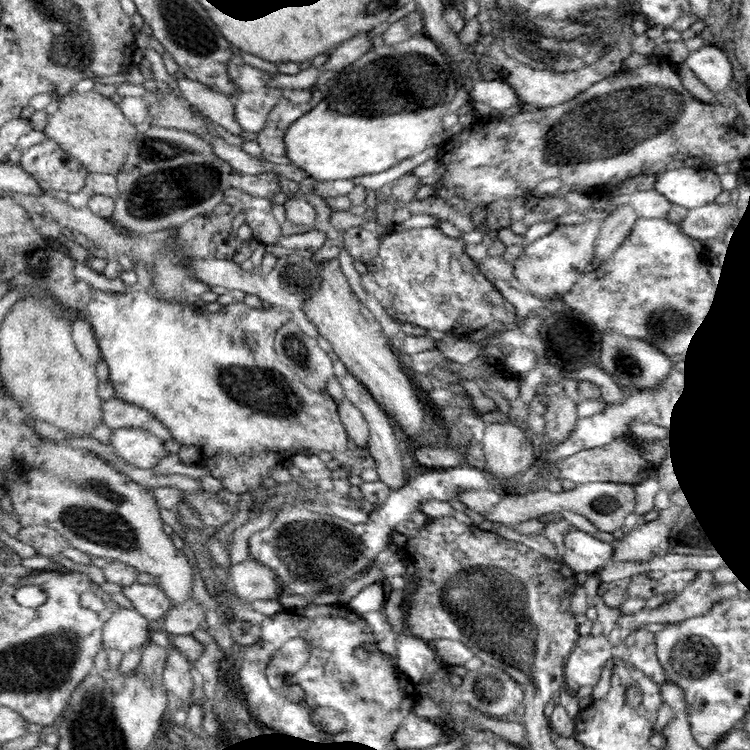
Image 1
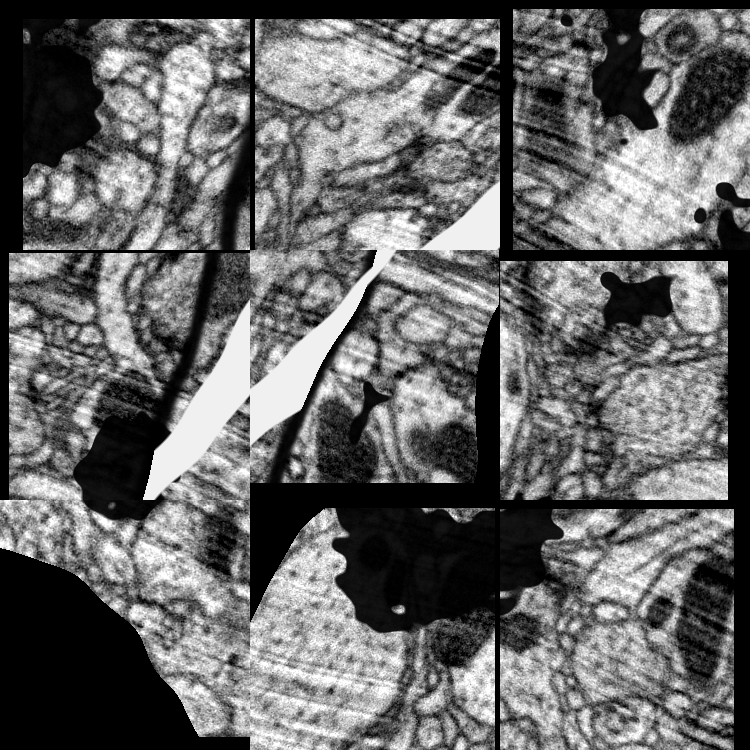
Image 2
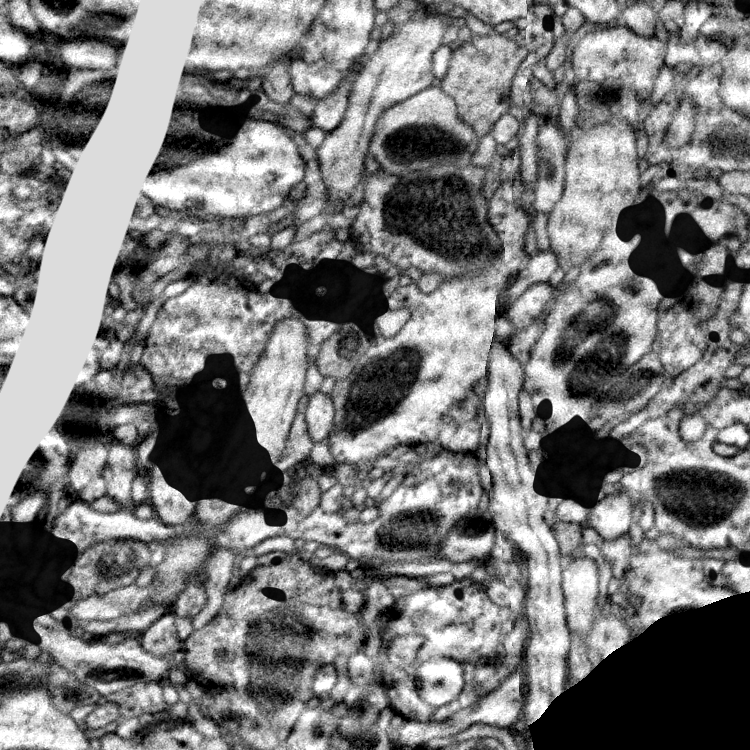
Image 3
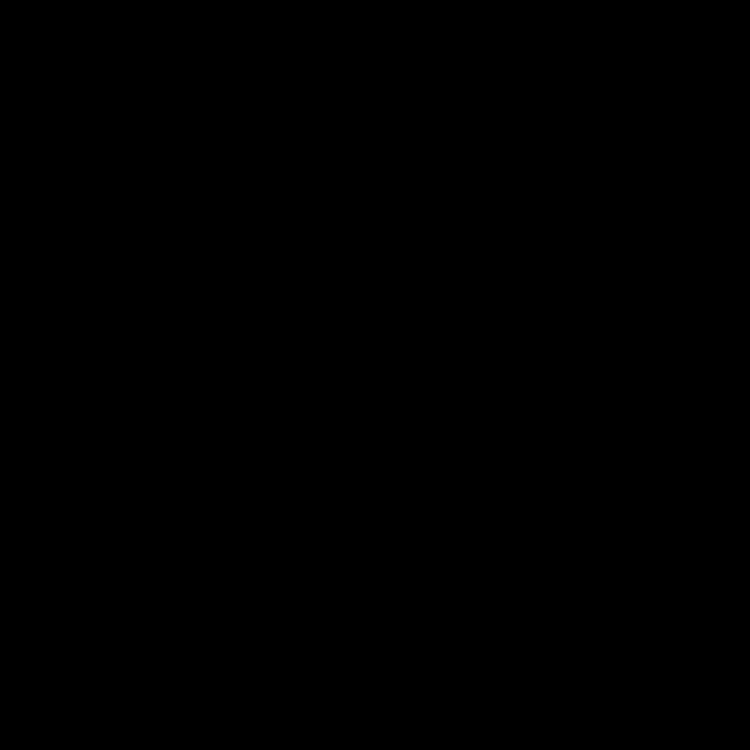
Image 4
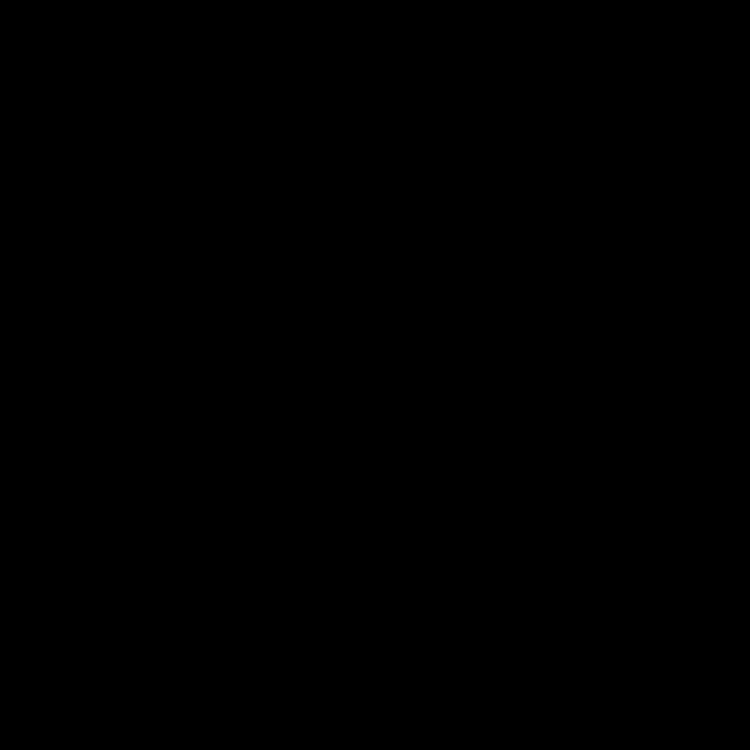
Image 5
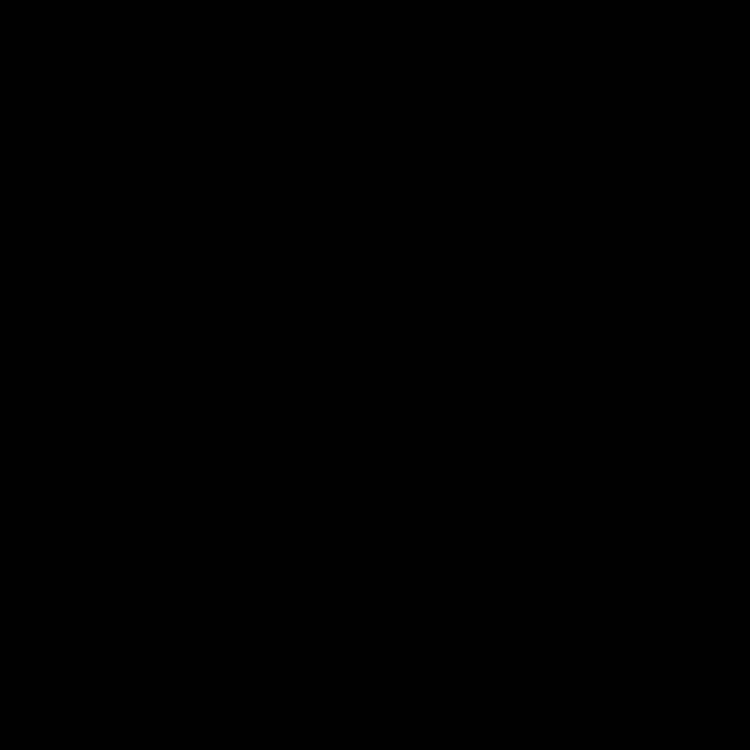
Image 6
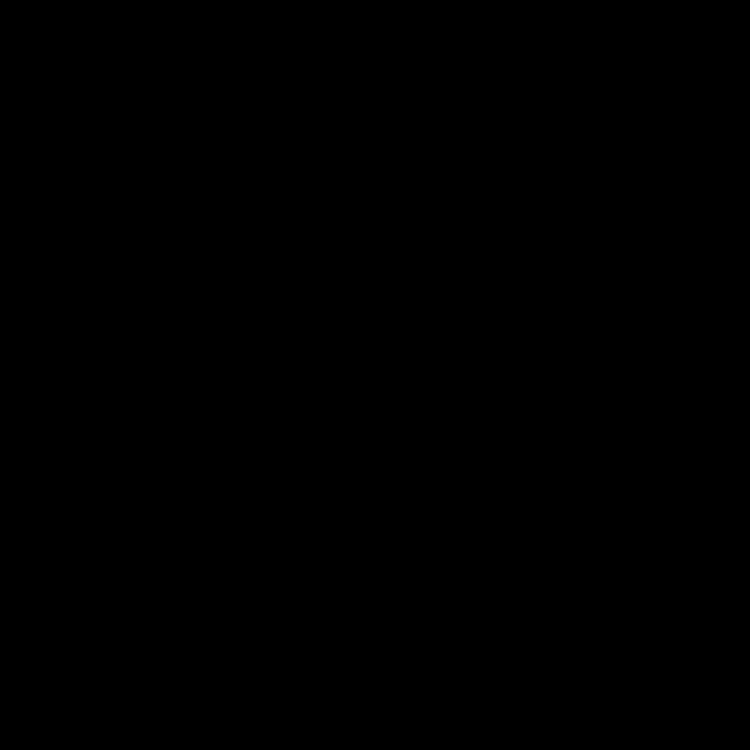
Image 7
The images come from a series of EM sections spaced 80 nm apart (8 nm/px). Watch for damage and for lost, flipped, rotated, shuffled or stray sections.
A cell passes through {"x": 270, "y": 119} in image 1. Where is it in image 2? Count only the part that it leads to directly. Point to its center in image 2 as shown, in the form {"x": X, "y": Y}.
{"x": 439, "y": 698}

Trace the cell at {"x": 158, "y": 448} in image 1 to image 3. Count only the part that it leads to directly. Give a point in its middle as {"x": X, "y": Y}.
{"x": 524, "y": 312}

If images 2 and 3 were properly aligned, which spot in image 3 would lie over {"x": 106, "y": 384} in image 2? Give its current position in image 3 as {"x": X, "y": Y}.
{"x": 386, "y": 512}

